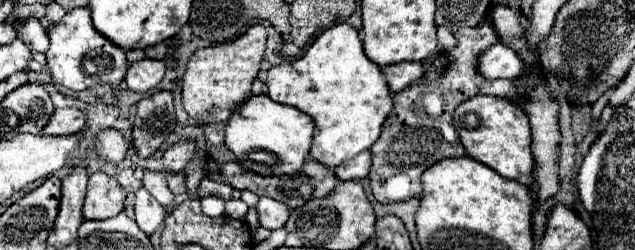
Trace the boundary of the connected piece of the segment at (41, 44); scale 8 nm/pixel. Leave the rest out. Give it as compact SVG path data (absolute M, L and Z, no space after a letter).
M26 17L26 19L18 19L20 21L20 29L18 29L18 37L26 43L32 45L34 51L44 53L48 49L48 35L44 31L44 27L40 25L38 19L34 17Z

